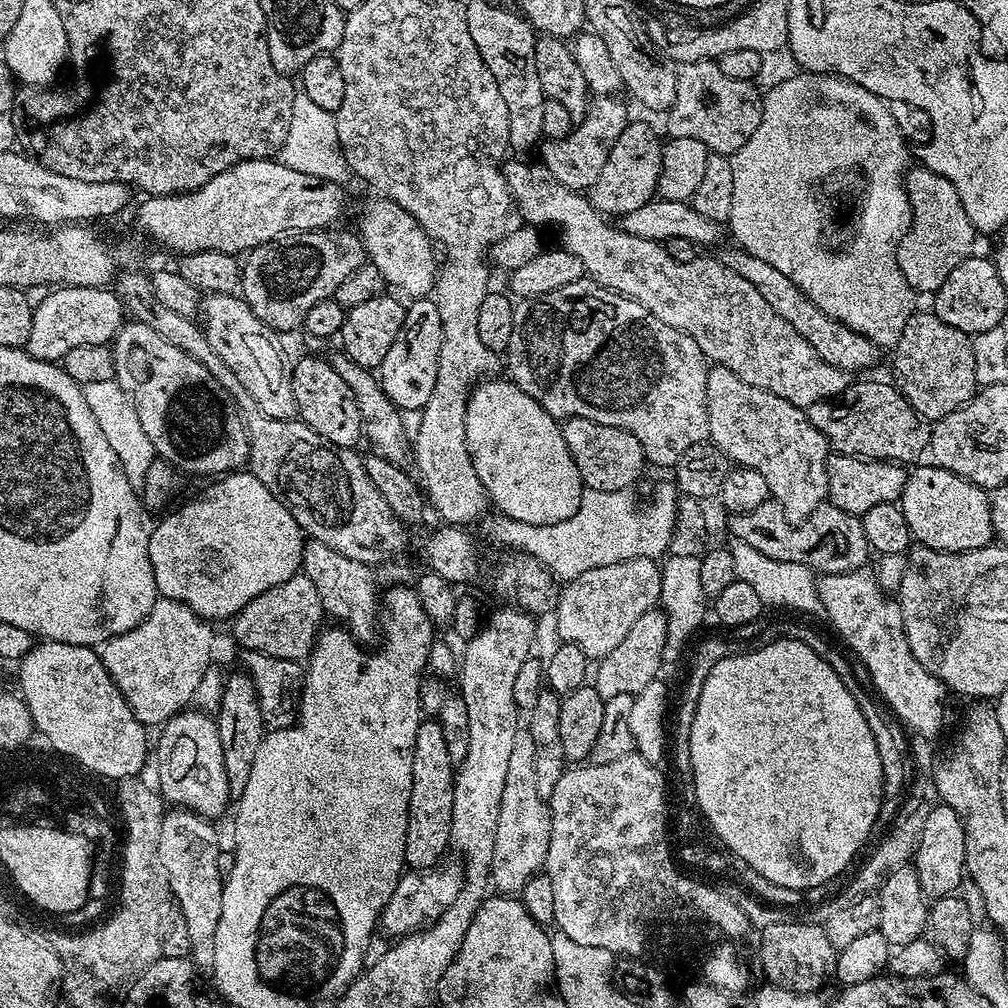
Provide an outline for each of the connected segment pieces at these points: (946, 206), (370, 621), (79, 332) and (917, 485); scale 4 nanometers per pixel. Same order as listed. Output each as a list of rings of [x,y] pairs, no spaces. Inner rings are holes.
[[[909,167],[904,177],[904,191],[912,203],[912,220],[896,245],[896,264],[904,281],[913,290],[935,294],[946,280],[946,274],[950,274],[958,262],[973,255],[975,248],[972,247],[976,244],[978,233],[970,218],[966,218],[966,210],[962,210],[958,190],[929,168]]]
[[[309,539],[304,545],[304,557],[300,560],[302,574],[314,582],[314,590],[318,590],[318,598],[322,598],[322,606],[333,621],[339,622],[361,646],[368,646],[378,636],[378,617],[382,612],[382,600],[376,596],[376,584],[372,581],[373,569],[362,562],[354,562],[354,558],[346,558],[346,554],[338,554],[338,550],[330,550],[322,542]]]
[[[61,285],[51,289],[45,300],[33,309],[30,338],[25,344],[25,349],[32,357],[40,361],[57,363],[77,346],[109,345],[115,339],[125,318],[125,309],[113,289]]]
[[[928,462],[925,468],[913,467],[904,483],[899,506],[912,531],[913,541],[939,552],[965,552],[989,547],[993,543],[989,493],[966,478]]]

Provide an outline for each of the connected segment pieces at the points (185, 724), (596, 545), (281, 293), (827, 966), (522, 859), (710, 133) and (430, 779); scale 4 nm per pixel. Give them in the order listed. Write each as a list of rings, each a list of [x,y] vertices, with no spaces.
[[[183,710],[159,729],[160,745],[154,748],[154,764],[160,767],[158,791],[169,805],[217,818],[228,808],[230,793],[226,766],[222,762],[222,742],[218,742],[215,719],[204,710]]]
[[[662,480],[655,481],[652,487],[650,498],[644,504],[638,504],[635,491],[629,489],[604,492],[585,488],[575,514],[552,524],[518,522],[504,513],[488,510],[476,520],[474,532],[478,540],[495,549],[524,552],[534,557],[564,582],[586,570],[616,565],[630,558],[656,560],[667,553],[676,520],[678,489],[674,482]]]
[[[340,230],[293,232],[247,253],[240,274],[242,299],[277,334],[299,329],[310,306],[333,299],[343,280],[365,264],[364,242],[359,235],[336,231]]]
[[[782,922],[759,929],[760,968],[767,983],[801,994],[816,994],[833,975],[838,949],[830,946],[823,924]]]
[[[526,730],[517,732],[514,738],[514,750],[510,753],[510,762],[506,769],[506,786],[502,790],[502,810],[498,814],[498,838],[494,842],[494,858],[492,859],[492,870],[490,873],[491,883],[494,885],[495,891],[500,894],[518,894],[526,886],[526,882],[530,882],[532,876],[537,875],[544,867],[544,859],[548,853],[550,846],[550,830],[552,829],[552,813],[549,805],[546,803],[546,797],[538,794],[538,785],[534,779],[534,742],[530,738],[530,734]]]
[[[715,60],[676,64],[674,102],[666,113],[667,135],[672,138],[698,138],[709,152],[731,157],[754,134],[760,118],[762,92],[756,86],[753,81],[722,74]]]
[[[435,718],[421,719],[418,726],[418,738],[414,742],[412,789],[408,807],[406,850],[404,851],[405,865],[416,870],[423,870],[437,867],[445,859],[444,851],[449,851],[452,842],[455,781],[454,757],[447,746],[442,726]]]

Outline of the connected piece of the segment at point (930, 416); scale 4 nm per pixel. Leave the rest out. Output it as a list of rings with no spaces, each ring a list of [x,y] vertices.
[[[931,310],[913,311],[912,317],[906,322],[902,334],[894,345],[896,353],[892,356],[892,364],[896,367],[894,383],[900,393],[910,402],[910,406],[920,417],[935,422],[946,418],[946,414],[954,414],[966,402],[970,402],[978,391],[974,378],[974,352],[972,350],[972,336],[962,330],[954,330],[954,326],[946,326],[942,318],[938,318]]]

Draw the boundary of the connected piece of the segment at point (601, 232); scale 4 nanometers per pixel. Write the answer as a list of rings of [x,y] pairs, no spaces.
[[[524,158],[516,159],[520,160],[509,159],[502,171],[521,221],[528,226],[553,224],[560,228],[559,243],[565,251],[574,254],[578,262],[582,262],[587,279],[595,280],[603,288],[621,292],[634,302],[646,306],[646,310],[650,310],[654,318],[662,318],[666,326],[674,326],[674,330],[694,338],[705,360],[726,366],[726,370],[734,370],[734,374],[738,374],[742,382],[750,382],[750,386],[758,386],[778,398],[786,398],[786,402],[794,406],[807,410],[814,402],[838,397],[847,390],[849,373],[838,366],[830,366],[830,362],[822,362],[822,358],[814,354],[814,346],[810,346],[810,342],[806,342],[806,338],[802,338],[802,334],[798,334],[798,330],[794,330],[794,326],[790,326],[786,318],[774,314],[774,310],[770,310],[770,306],[763,300],[762,294],[758,294],[758,290],[754,290],[754,286],[750,286],[750,282],[746,282],[742,274],[734,274],[734,270],[727,268],[723,259],[697,258],[690,262],[674,262],[674,258],[666,254],[661,241],[634,238],[626,234],[597,212],[596,207],[588,201],[587,195],[569,192],[543,164],[527,164]]]

